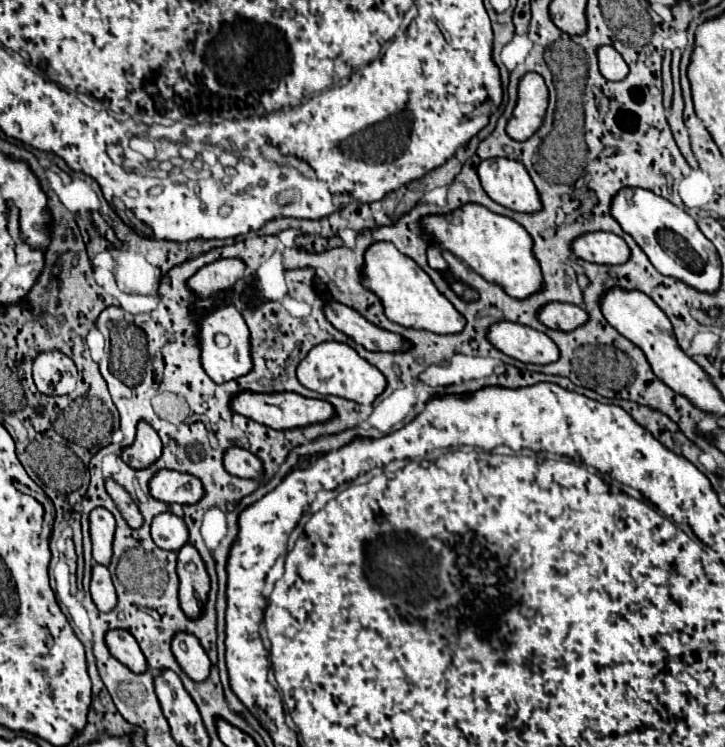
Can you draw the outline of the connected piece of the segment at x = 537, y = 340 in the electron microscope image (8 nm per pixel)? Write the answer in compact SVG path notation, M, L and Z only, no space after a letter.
M498 321L490 325L486 337L496 349L522 363L546 365L558 359L556 343L548 335L520 323Z

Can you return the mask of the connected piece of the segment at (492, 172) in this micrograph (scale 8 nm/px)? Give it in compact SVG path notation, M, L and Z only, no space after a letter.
M494 157L478 165L478 177L490 199L522 213L540 209L540 197L528 171L514 159Z

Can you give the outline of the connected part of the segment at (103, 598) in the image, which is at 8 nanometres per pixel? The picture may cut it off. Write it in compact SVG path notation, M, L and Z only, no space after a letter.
M104 565L92 567L90 595L92 595L92 599L100 611L110 611L116 605L116 591L112 585L112 577Z

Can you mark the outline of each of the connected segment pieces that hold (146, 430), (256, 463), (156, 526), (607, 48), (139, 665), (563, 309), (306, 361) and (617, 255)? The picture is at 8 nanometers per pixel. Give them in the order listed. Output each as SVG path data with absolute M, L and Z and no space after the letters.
M138 421L136 439L132 445L122 447L120 459L134 469L142 469L144 465L150 465L152 461L156 461L156 457L160 457L160 449L162 441L158 433L146 421Z
M230 447L224 451L224 469L236 477L256 479L262 473L260 459L242 447Z
M170 511L160 513L152 521L152 539L160 549L176 551L188 541L186 523Z
M604 45L596 51L598 55L598 67L600 73L608 79L608 81L622 81L628 75L628 65L624 63L624 59L620 57L620 53L612 47L612 45Z
M114 629L106 633L106 645L112 657L116 657L122 665L132 669L134 673L142 673L146 669L144 655L140 653L140 647L136 645L136 639L122 629Z
M548 303L538 307L536 317L540 323L544 323L550 329L560 329L560 331L572 331L580 327L588 315L584 309L572 303Z
M326 341L326 343L312 347L310 353L300 361L296 375L298 375L298 381L306 389L312 389L320 395L344 397L344 399L350 399L350 401L356 401L362 405L372 405L374 399L386 387L384 375L374 365L364 361L350 345L338 343L338 341Z
M606 231L582 233L570 243L570 249L578 259L602 265L620 265L628 261L630 255L630 249L624 239Z

